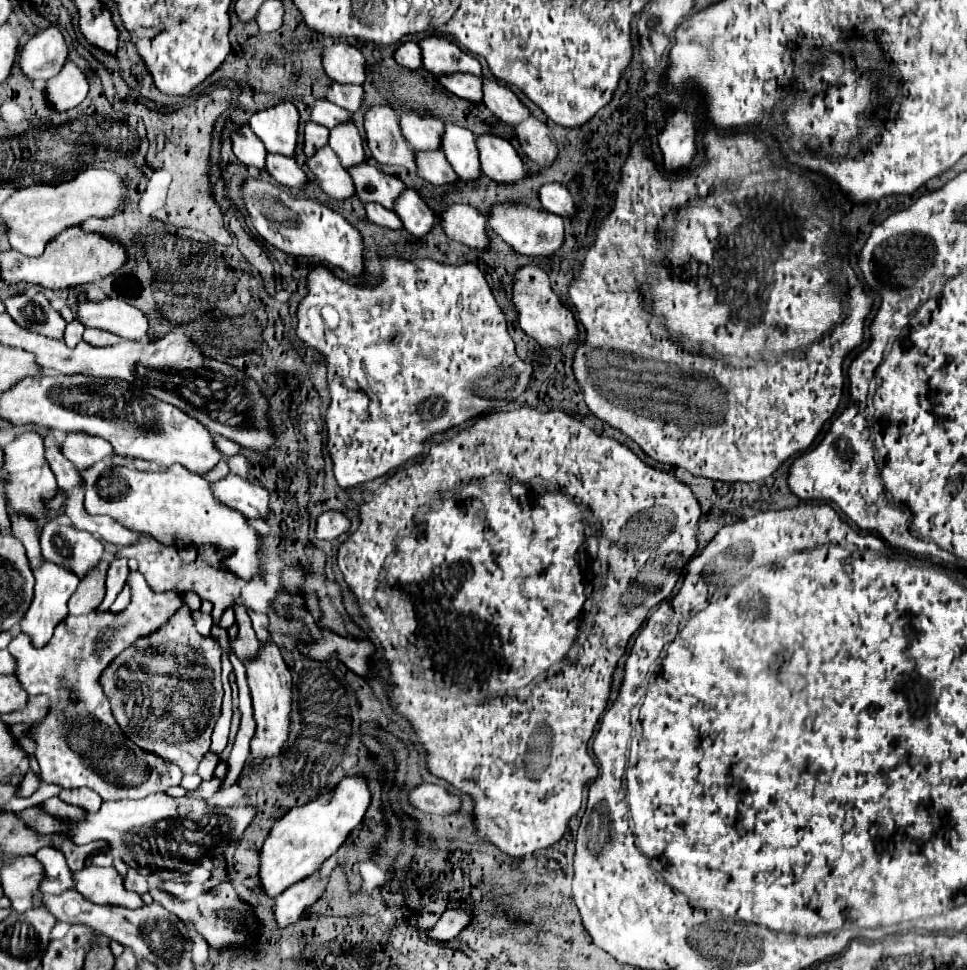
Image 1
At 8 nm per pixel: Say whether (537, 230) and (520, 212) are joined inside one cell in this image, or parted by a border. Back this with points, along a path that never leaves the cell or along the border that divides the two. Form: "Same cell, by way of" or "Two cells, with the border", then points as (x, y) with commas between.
Same cell, by way of (534, 217)

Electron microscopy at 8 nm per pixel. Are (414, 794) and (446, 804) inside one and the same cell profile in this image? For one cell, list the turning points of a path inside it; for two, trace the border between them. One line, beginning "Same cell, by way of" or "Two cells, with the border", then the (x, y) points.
Same cell, by way of (440, 795)

